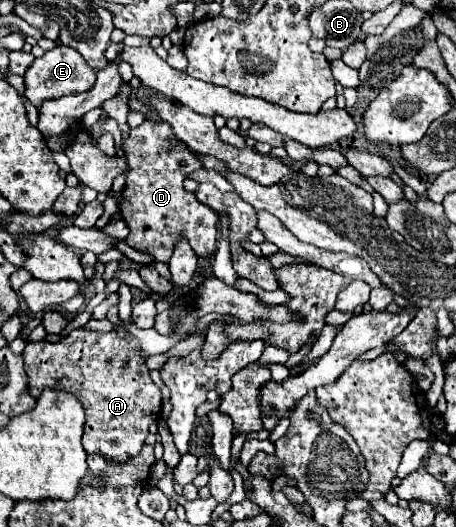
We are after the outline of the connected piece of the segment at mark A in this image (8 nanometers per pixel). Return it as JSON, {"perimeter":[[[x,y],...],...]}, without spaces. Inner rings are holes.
{"perimeter":[[[76,328],[62,336],[58,342],[28,342],[22,358],[34,398],[40,396],[42,388],[66,390],[80,398],[86,410],[86,430],[82,436],[82,444],[88,454],[104,454],[116,462],[126,462],[134,454],[140,454],[150,424],[158,422],[160,418],[162,400],[160,388],[152,382],[150,370],[146,368],[146,356],[142,354],[140,344],[134,336],[120,336],[116,330],[94,332],[86,328]]]}

